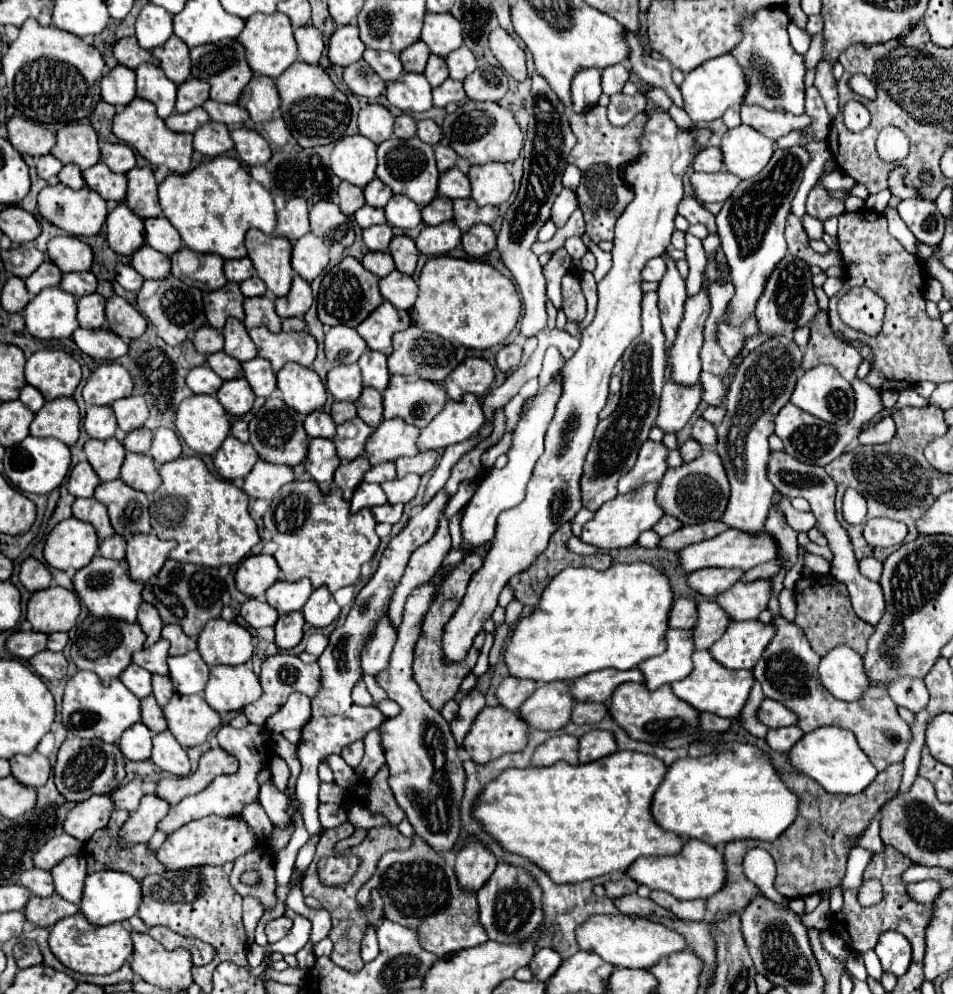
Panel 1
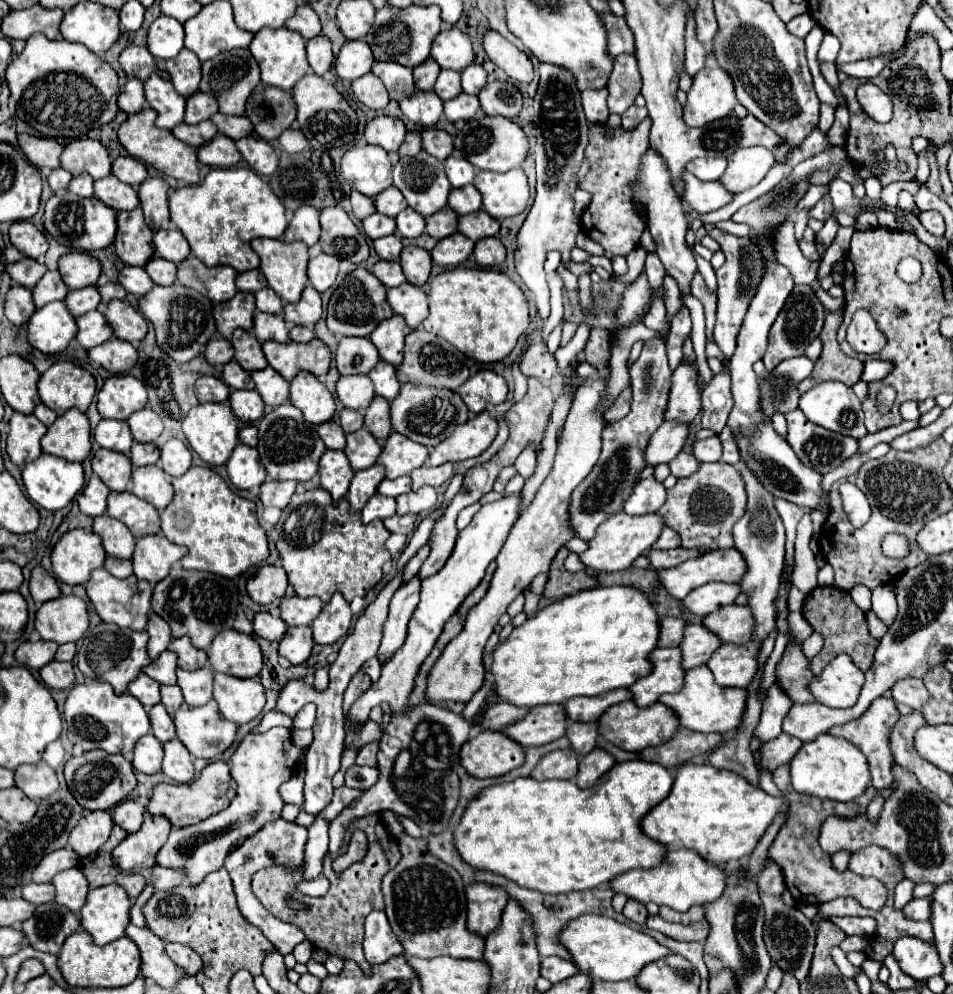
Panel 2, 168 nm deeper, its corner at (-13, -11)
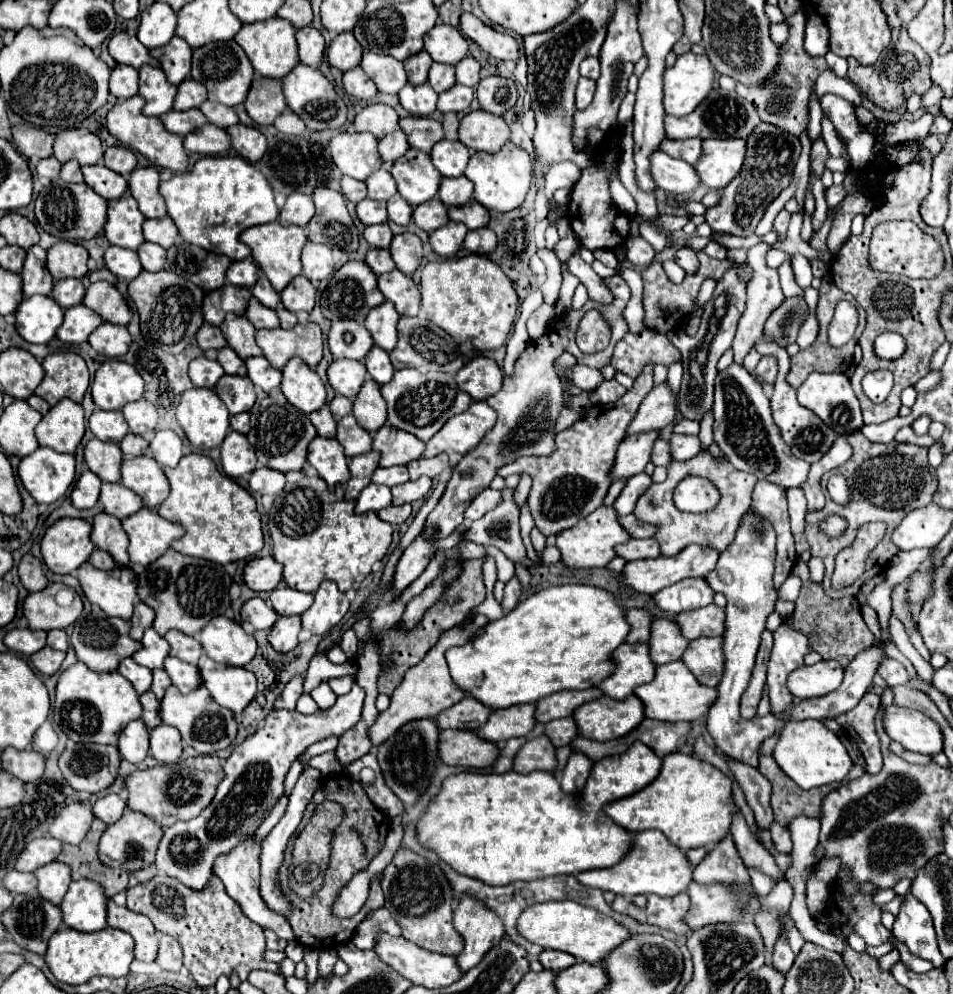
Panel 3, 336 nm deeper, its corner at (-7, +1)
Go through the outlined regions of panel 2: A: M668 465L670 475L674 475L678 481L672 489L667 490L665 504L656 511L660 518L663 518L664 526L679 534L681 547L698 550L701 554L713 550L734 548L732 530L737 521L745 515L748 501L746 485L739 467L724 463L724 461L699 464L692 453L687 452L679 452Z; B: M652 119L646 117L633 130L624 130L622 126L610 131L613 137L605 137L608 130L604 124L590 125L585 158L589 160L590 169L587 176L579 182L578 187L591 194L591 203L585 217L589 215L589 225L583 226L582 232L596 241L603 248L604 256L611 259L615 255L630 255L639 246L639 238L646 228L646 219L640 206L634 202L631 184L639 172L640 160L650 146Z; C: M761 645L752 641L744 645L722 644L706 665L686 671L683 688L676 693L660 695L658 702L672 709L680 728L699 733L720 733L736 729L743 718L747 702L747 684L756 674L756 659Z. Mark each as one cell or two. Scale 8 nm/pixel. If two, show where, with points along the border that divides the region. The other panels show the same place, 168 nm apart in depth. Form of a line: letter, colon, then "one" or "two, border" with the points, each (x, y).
A: two, border (700, 464), (691, 474), (677, 479)
B: one
C: two, border (706, 664), (711, 673), (711, 678), (719, 686), (745, 688)

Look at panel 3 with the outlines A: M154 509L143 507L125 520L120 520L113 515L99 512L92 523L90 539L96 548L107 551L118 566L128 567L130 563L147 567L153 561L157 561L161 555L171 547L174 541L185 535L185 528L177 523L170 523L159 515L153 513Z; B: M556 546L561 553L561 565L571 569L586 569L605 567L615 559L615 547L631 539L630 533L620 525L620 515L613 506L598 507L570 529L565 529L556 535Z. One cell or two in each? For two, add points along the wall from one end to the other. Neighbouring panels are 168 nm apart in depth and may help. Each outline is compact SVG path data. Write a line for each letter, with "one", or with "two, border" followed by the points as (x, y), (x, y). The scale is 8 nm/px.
A: two, border (122, 520), (121, 526), (128, 537), (127, 553), (130, 562)
B: one

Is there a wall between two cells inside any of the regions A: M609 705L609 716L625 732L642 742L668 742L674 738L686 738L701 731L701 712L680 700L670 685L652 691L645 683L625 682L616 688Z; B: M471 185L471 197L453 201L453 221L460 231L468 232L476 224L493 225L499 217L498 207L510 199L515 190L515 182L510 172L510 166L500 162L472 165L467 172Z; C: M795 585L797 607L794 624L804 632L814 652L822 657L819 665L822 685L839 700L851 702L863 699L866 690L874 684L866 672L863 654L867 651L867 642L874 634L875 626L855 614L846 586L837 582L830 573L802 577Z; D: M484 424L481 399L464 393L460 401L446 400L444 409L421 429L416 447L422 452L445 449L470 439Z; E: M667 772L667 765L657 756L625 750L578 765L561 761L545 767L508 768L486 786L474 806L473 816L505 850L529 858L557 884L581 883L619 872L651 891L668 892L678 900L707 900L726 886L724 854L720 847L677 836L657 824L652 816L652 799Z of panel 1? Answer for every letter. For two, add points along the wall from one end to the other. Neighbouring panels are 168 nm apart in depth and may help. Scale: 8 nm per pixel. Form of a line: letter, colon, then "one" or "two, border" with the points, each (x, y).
A: one
B: two, border (470, 197), (481, 206), (490, 204), (497, 207)
C: two, border (862, 655), (854, 649), (841, 644), (822, 657)
D: one
E: two, border (687, 839), (683, 843), (681, 850), (675, 855), (641, 855), (629, 866), (625, 873)

